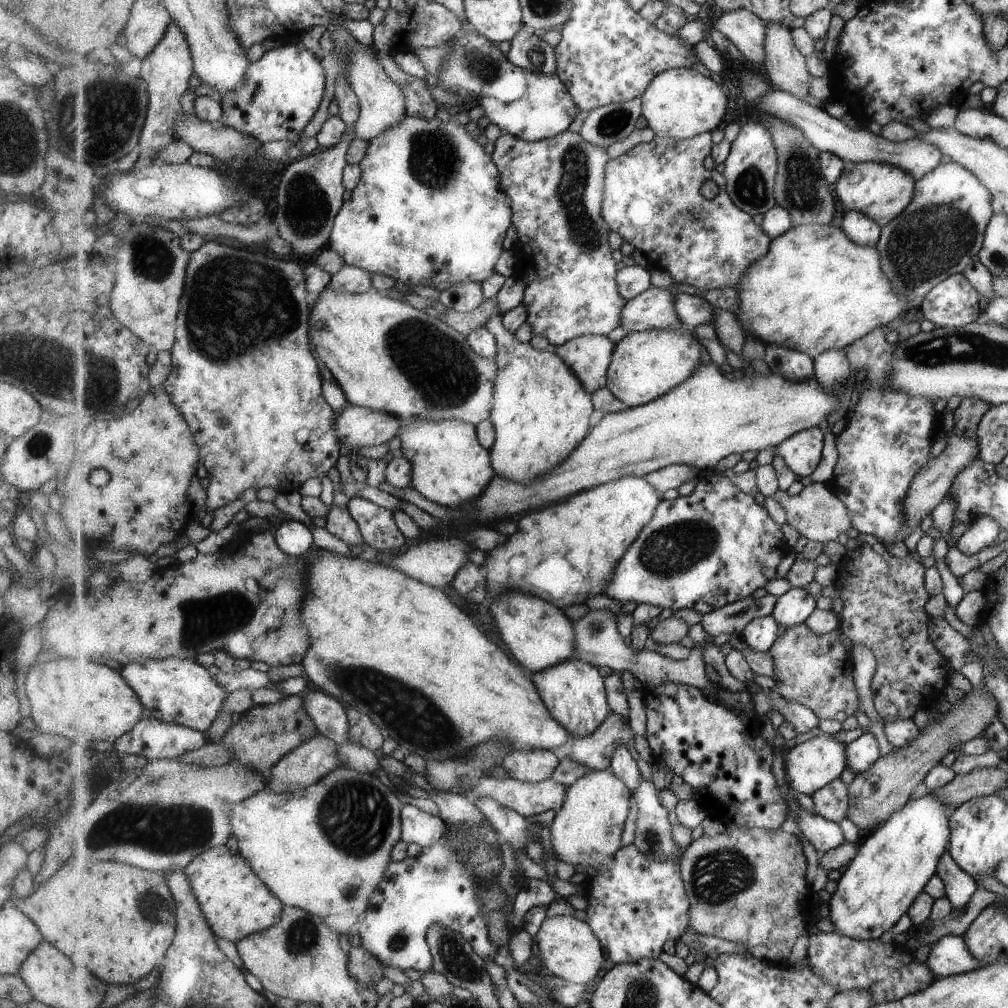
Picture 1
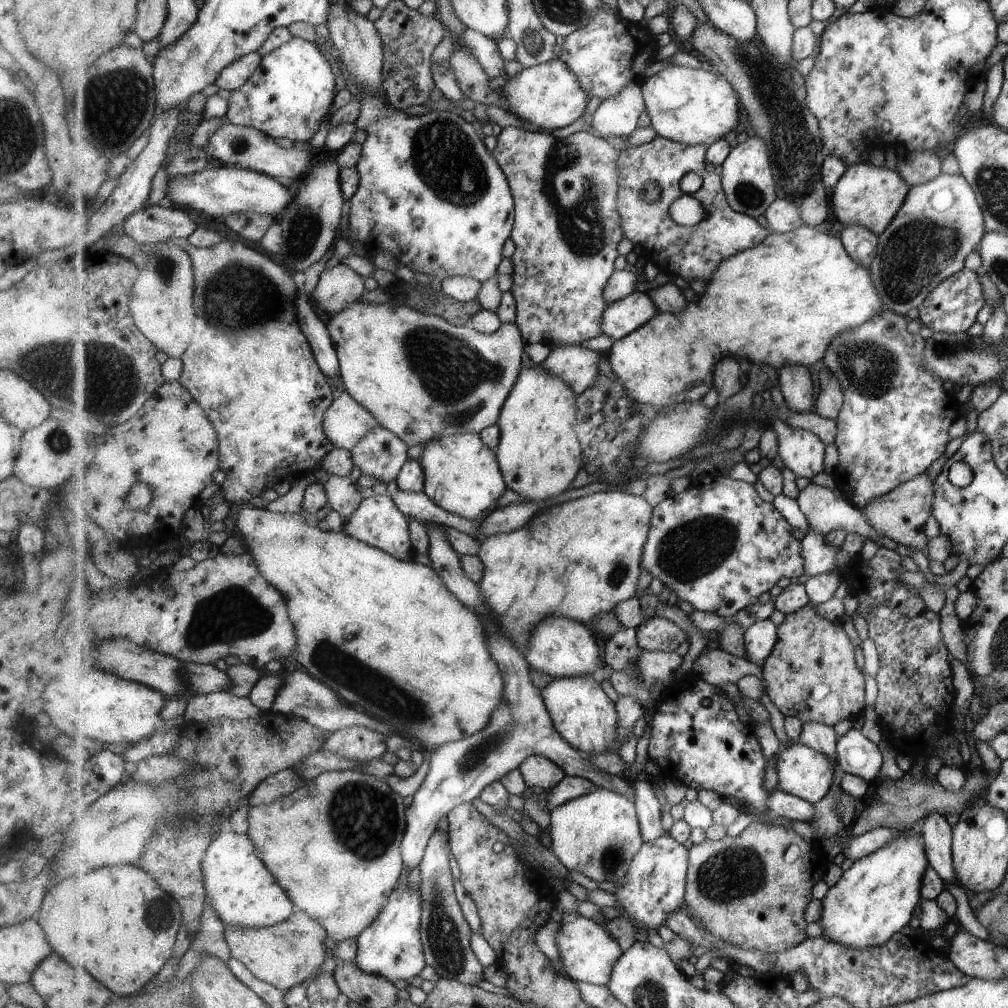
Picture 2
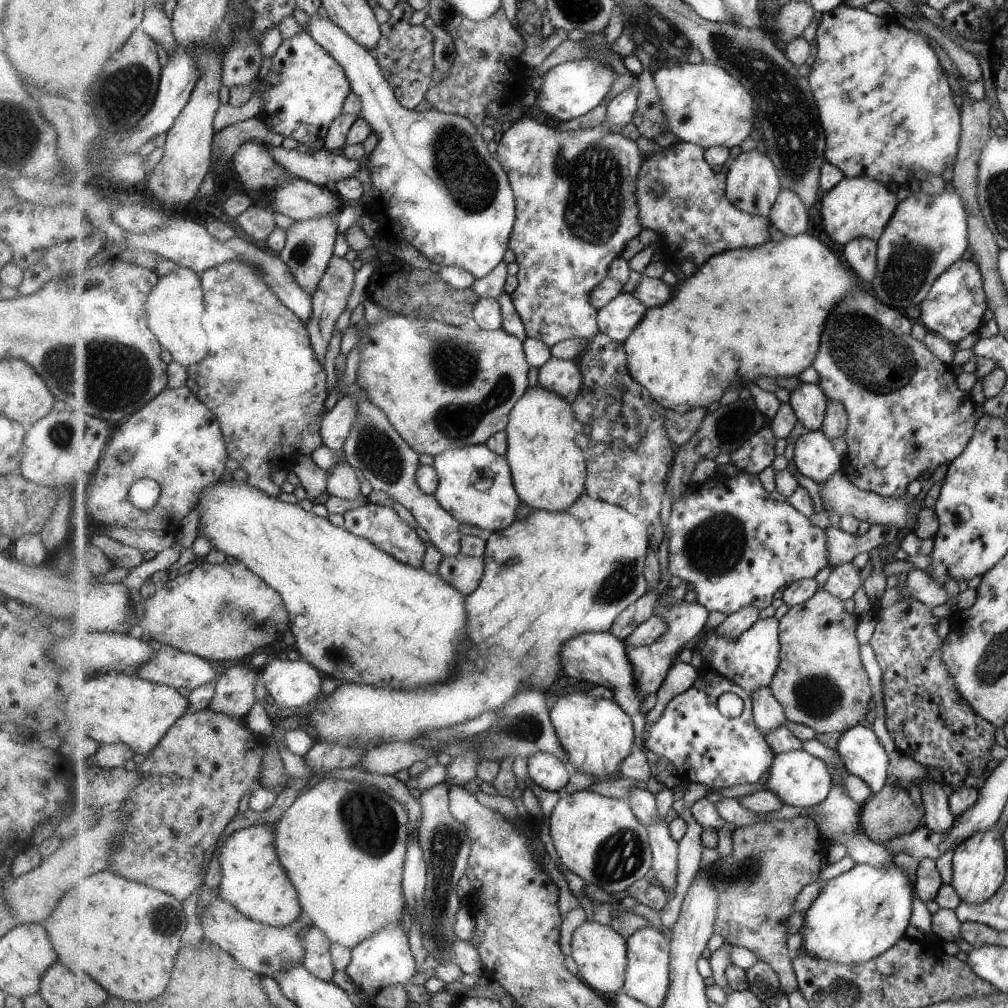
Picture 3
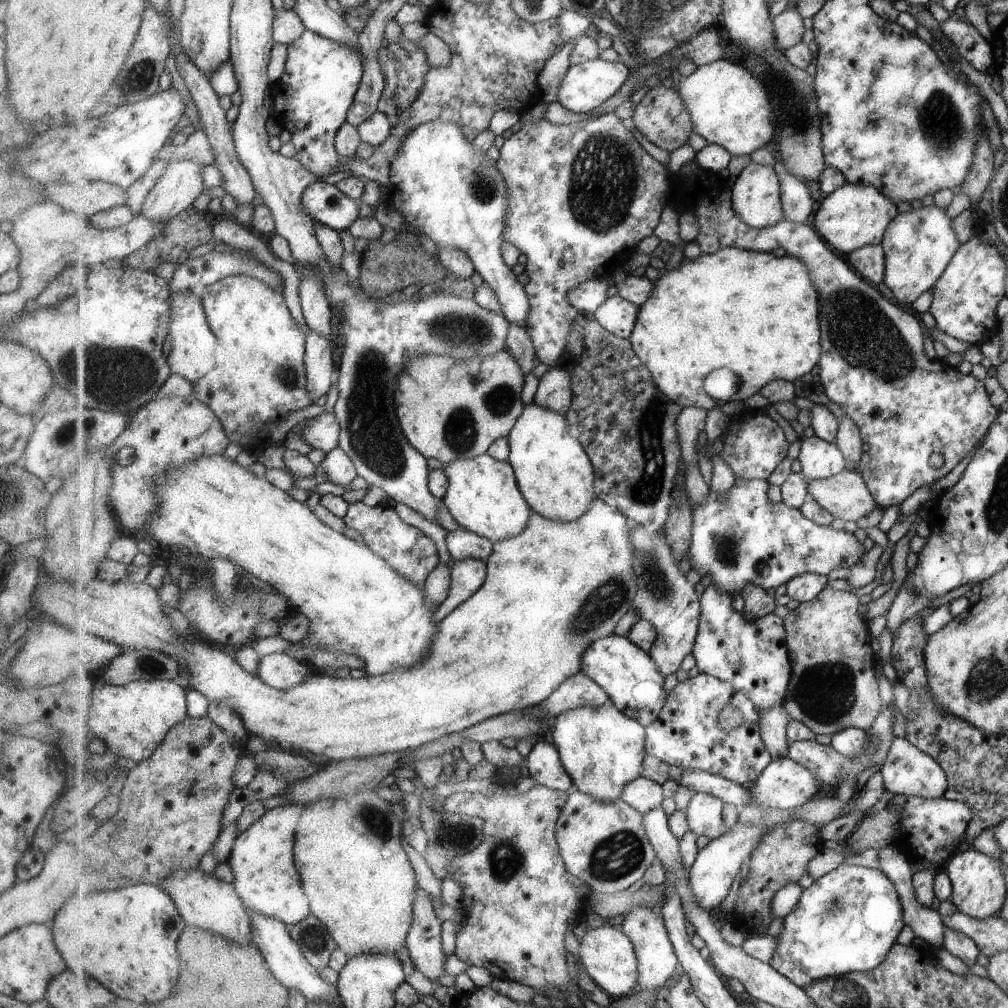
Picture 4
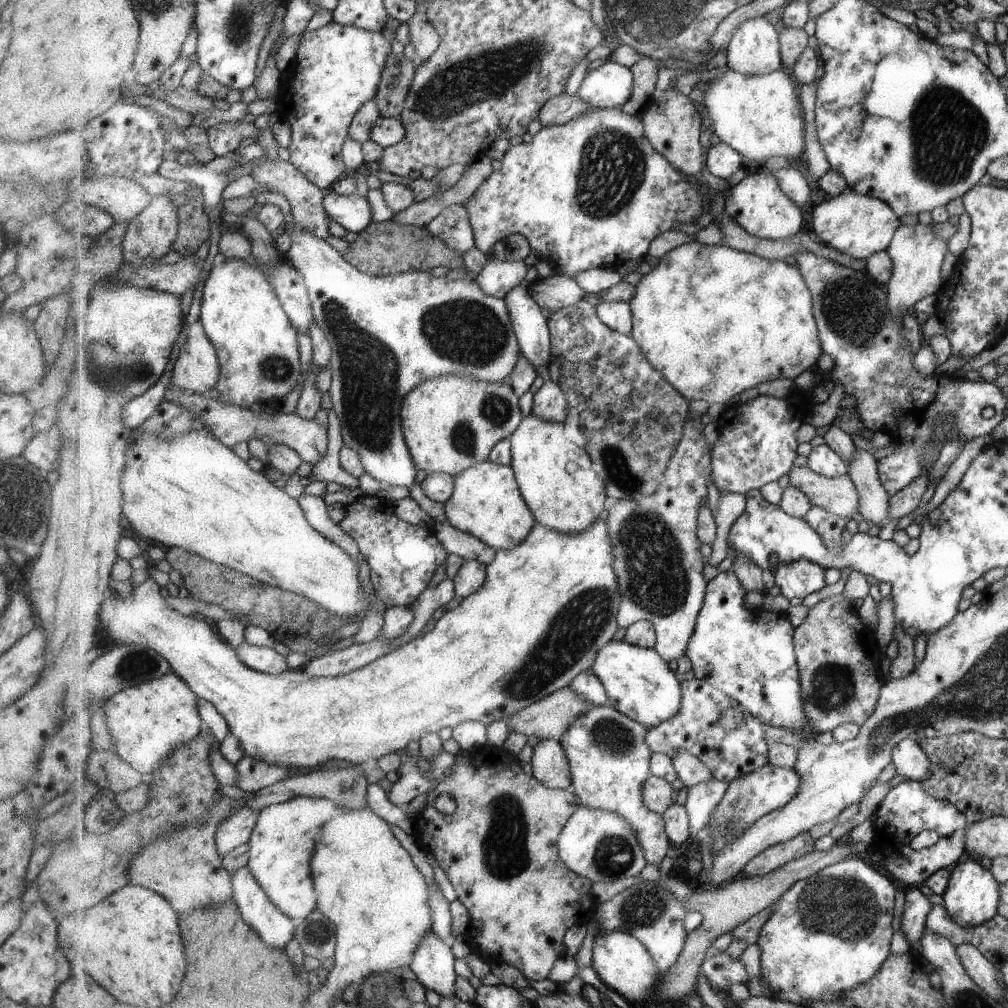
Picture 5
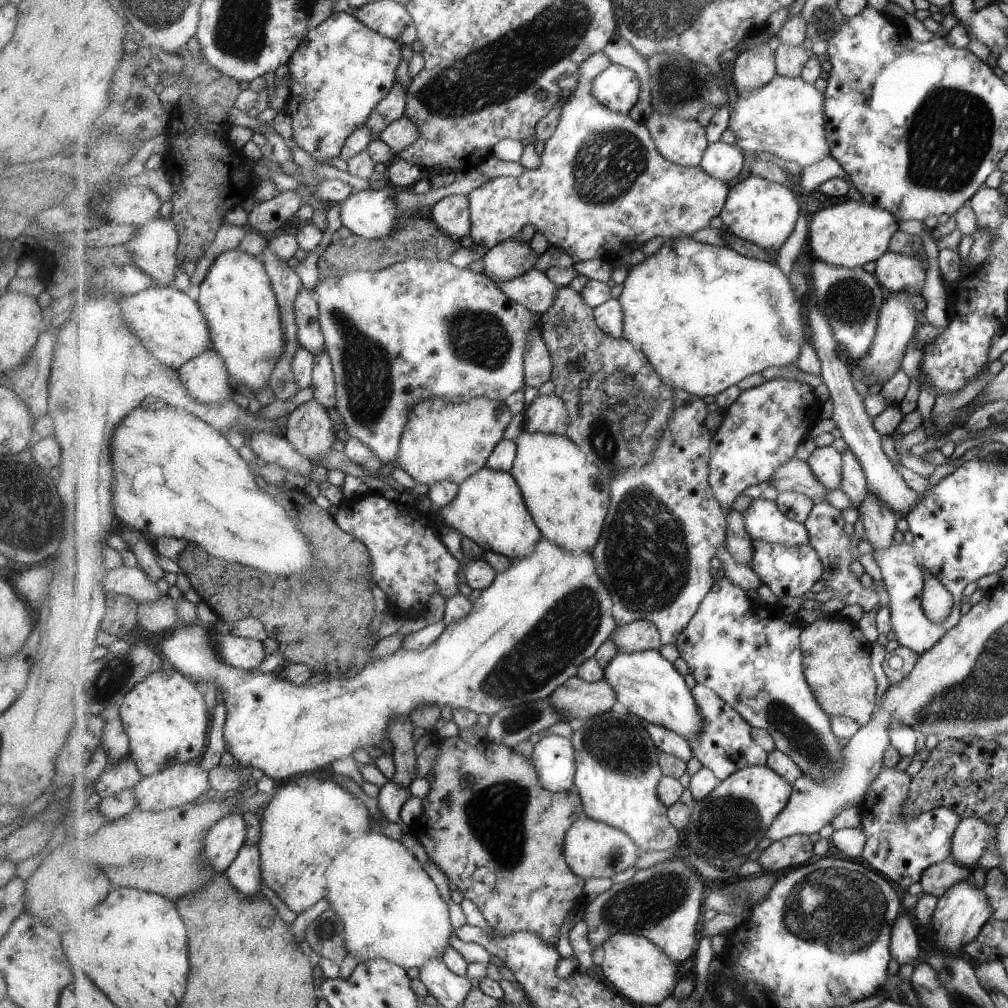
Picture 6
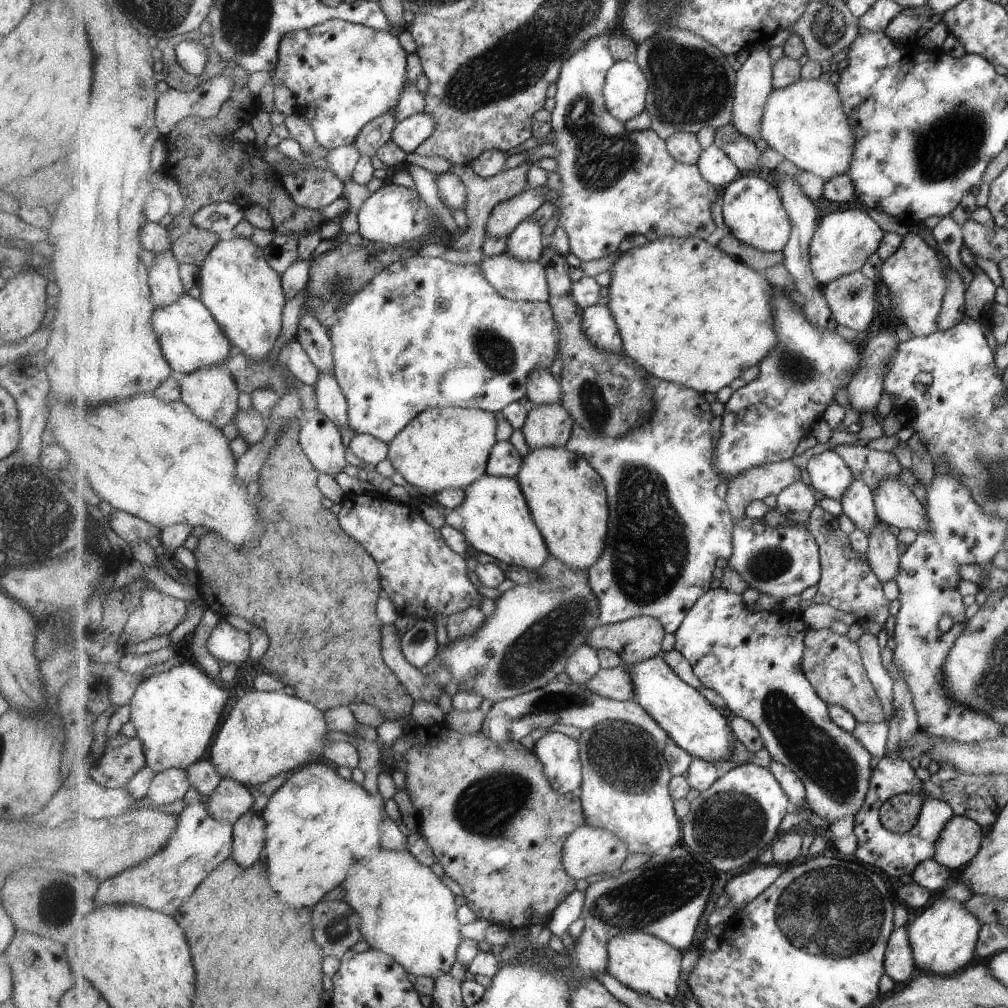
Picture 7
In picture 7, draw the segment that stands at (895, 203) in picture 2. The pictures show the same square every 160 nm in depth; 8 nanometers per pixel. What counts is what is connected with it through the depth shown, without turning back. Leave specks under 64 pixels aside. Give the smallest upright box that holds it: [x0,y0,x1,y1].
[810,208,884,286]

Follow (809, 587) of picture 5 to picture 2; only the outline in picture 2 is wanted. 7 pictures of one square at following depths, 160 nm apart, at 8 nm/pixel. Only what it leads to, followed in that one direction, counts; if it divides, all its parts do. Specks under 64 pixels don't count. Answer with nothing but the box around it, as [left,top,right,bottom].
[763,581,865,726]

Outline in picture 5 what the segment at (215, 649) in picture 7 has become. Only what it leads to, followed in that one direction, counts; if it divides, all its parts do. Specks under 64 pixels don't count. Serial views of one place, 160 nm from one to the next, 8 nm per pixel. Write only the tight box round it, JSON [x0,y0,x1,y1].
[236,642,292,676]

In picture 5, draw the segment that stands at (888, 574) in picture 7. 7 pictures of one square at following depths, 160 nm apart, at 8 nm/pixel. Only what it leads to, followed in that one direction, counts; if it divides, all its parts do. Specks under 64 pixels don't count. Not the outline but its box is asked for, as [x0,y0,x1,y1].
[848,448,890,527]

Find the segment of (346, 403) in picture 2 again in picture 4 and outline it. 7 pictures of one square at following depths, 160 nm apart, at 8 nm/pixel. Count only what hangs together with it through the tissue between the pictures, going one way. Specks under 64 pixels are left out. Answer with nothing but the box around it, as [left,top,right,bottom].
[302,412,342,453]

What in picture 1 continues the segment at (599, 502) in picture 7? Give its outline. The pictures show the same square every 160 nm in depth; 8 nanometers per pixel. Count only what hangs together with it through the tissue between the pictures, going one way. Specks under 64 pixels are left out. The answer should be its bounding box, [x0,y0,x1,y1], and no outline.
[486,314,593,484]

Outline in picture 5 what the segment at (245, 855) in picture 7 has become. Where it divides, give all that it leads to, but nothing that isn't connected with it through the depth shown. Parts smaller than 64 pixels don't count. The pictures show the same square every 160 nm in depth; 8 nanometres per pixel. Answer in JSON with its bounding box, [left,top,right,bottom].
[232,865,297,954]

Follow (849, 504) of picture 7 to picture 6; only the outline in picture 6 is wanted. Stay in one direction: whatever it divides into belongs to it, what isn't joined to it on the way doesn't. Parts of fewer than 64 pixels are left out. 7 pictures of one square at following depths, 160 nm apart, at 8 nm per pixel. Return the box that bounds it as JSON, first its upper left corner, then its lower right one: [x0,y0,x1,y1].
[841,447,868,508]

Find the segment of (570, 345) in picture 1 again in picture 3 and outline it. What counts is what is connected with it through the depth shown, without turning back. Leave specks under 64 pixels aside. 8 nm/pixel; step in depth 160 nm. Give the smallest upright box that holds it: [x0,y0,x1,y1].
[540,357,583,404]

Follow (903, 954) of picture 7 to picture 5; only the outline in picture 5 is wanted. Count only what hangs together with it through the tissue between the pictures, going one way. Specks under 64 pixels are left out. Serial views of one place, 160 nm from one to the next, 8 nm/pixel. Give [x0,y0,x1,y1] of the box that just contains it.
[899,887,932,943]

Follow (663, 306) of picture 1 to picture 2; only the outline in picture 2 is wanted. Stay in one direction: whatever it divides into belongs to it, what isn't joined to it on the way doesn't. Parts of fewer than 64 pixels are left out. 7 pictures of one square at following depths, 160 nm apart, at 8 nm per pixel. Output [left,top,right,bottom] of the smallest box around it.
[602,291,659,343]

